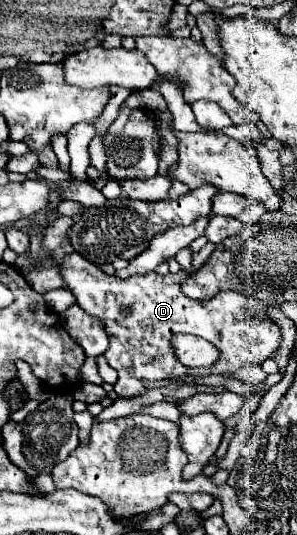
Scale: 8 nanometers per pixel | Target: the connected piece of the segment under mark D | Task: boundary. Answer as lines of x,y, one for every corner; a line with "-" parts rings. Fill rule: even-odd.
67,253
59,273
65,287
77,297
79,307
105,321
111,341
105,359
119,373
115,391
121,397
133,397
139,393
143,389
141,381
159,381
181,375
204,377
215,373
237,373
245,363
263,363
281,341
281,329
271,319
247,315
247,307
255,307
257,313
261,313
261,303
247,299
243,293
221,291
209,301
185,297
181,293
181,283
189,277
185,271
179,271
177,275
159,275
151,271
123,281
115,275
103,273
79,253
-
123,307
129,307
131,313
123,315
-
177,333
191,333
211,341
219,349
219,361
211,367
183,367
171,347
171,337

